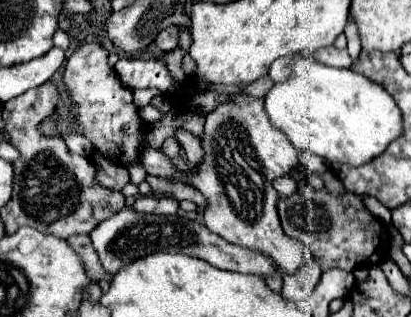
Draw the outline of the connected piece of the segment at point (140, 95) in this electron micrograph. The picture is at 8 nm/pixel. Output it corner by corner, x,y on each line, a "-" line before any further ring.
148,87
148,89
136,89
134,91
134,103
136,103
136,107
146,107
148,103
150,103
150,97
154,97
154,95
158,95
158,91
154,91
152,87

